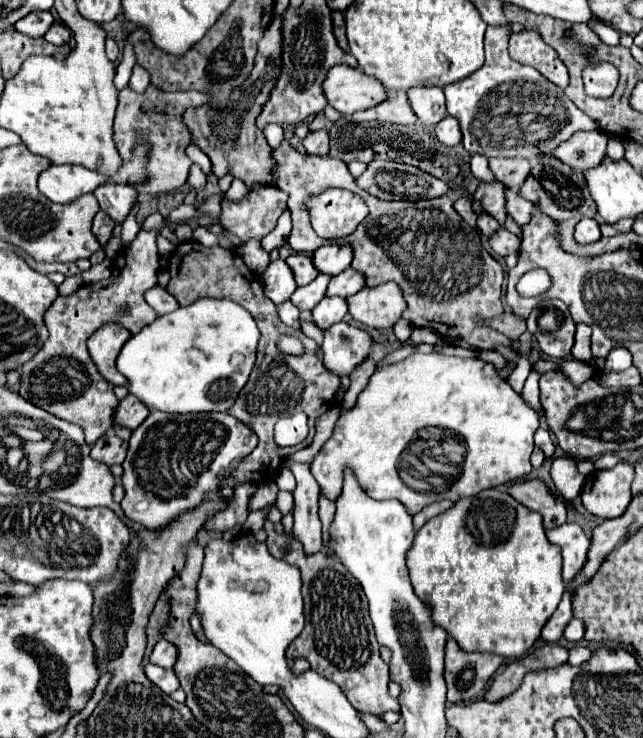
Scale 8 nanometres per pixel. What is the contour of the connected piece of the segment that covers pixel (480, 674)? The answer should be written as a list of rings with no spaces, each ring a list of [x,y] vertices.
[[[454,638],[446,642],[446,684],[448,684],[448,702],[468,704],[478,696],[490,676],[502,664],[502,656],[488,652],[464,652]]]

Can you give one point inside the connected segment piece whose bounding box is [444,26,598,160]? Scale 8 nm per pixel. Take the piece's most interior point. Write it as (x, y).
(505, 109)

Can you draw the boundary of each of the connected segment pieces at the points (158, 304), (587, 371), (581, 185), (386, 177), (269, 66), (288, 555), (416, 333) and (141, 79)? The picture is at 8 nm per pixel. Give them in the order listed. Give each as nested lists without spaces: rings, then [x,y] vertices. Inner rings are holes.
[[[154,286],[152,290],[148,290],[148,294],[144,298],[156,310],[158,316],[164,316],[168,312],[174,312],[178,308],[176,298],[166,288],[162,288],[162,286]]]
[[[568,360],[558,370],[564,370],[564,374],[568,374],[568,378],[572,378],[572,384],[586,382],[588,378],[594,376],[592,366],[586,364],[586,362],[578,362],[578,360]]]
[[[546,156],[546,158],[538,160],[532,166],[530,176],[520,186],[518,194],[522,198],[526,198],[528,202],[536,204],[542,214],[550,216],[558,224],[558,234],[560,234],[560,240],[558,242],[560,242],[562,250],[566,250],[570,254],[578,254],[578,256],[598,256],[598,254],[604,252],[604,250],[600,250],[600,246],[578,246],[572,240],[574,226],[582,218],[586,218],[586,216],[596,216],[596,202],[592,202],[592,198],[588,194],[588,186],[586,186],[586,180],[584,180],[582,170],[568,168],[564,162],[560,162],[560,160],[552,158],[552,156],[550,158]]]
[[[372,160],[366,168],[366,172],[356,180],[360,188],[364,188],[366,192],[370,192],[372,196],[380,198],[380,200],[430,200],[430,198],[440,198],[444,194],[452,194],[450,186],[444,184],[442,180],[422,172],[416,166],[408,166],[408,164],[400,164],[400,162],[392,162],[392,160]]]
[[[274,16],[270,26],[264,32],[264,38],[258,44],[258,54],[254,60],[254,68],[244,82],[244,86],[236,88],[228,102],[220,106],[200,106],[188,108],[184,112],[184,124],[192,130],[192,142],[200,146],[202,152],[212,160],[212,172],[216,176],[232,174],[242,178],[248,188],[274,184],[272,178],[272,148],[268,146],[262,130],[256,126],[256,118],[272,92],[276,78],[280,76],[280,20],[282,16]]]
[[[272,522],[264,524],[268,534],[268,550],[272,556],[296,564],[302,572],[302,596],[306,626],[300,636],[288,646],[288,658],[306,658],[310,668],[324,678],[336,682],[350,704],[364,714],[380,716],[384,712],[398,712],[398,700],[388,694],[388,664],[380,658],[380,646],[376,642],[372,620],[368,614],[368,602],[362,586],[340,562],[332,562],[324,552],[312,556],[304,554],[302,544],[294,538],[280,536],[272,530]]]
[[[414,328],[410,340],[412,340],[414,344],[422,344],[422,342],[426,342],[426,344],[436,344],[436,342],[440,340],[440,334],[434,332],[434,330],[428,330],[428,328]]]
[[[134,66],[134,74],[132,74],[132,78],[130,78],[130,88],[132,90],[136,90],[136,92],[144,92],[146,90],[146,86],[150,84],[150,74],[148,74],[148,70],[144,70],[142,66]]]

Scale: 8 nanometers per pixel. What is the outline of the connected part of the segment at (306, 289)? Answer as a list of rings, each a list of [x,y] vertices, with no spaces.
[[[318,274],[318,278],[314,278],[310,284],[296,288],[296,292],[292,294],[292,302],[300,308],[300,310],[312,310],[324,296],[326,296],[326,288],[330,282],[330,274]]]

